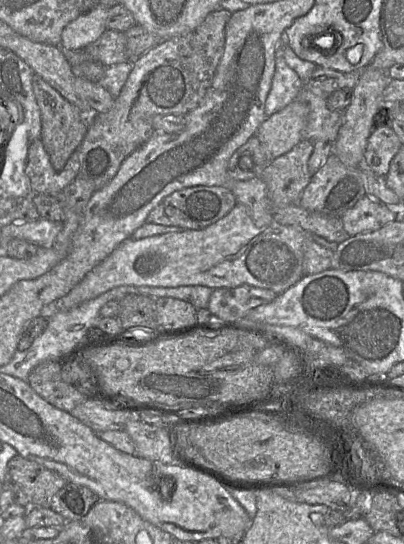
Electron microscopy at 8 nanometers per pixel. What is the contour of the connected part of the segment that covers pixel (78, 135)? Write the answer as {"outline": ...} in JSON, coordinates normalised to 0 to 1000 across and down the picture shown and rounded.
{"outline":[[[82,134],[79,160],[94,195],[101,204],[99,256],[124,287],[124,296],[139,314],[151,314],[173,287],[205,259],[218,239],[218,219],[193,197],[161,182],[99,138]]]}

